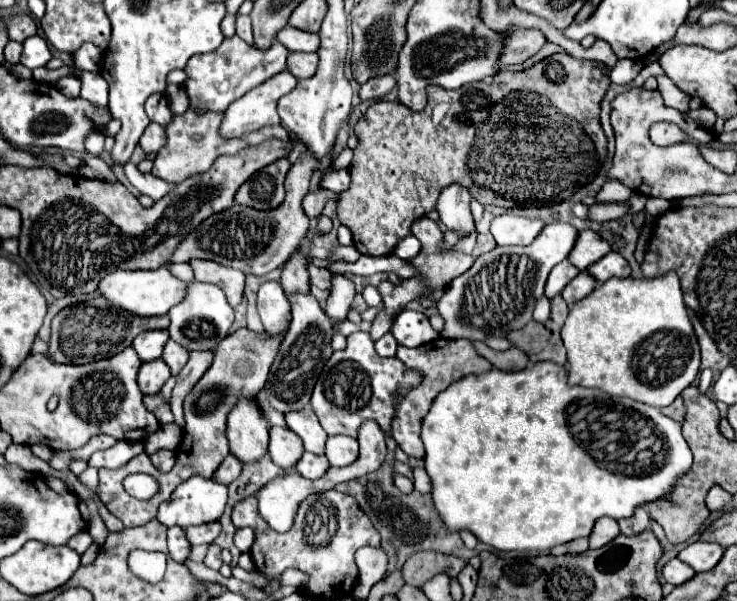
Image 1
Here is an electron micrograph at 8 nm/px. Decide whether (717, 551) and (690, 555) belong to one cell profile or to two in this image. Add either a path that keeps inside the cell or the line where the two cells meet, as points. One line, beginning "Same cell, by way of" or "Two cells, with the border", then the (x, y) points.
Same cell, by way of (711, 547)

